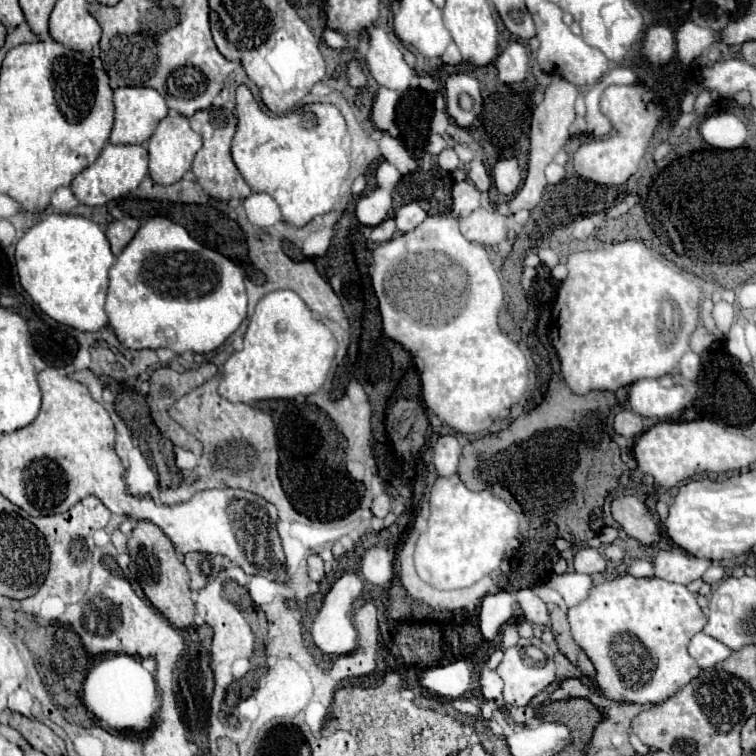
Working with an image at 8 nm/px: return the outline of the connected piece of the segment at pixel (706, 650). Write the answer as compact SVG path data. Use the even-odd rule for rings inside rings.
M698 632L690 640L688 652L696 660L700 670L712 670L730 658L730 648L726 648L722 642L714 640L712 636L706 636L704 632Z

